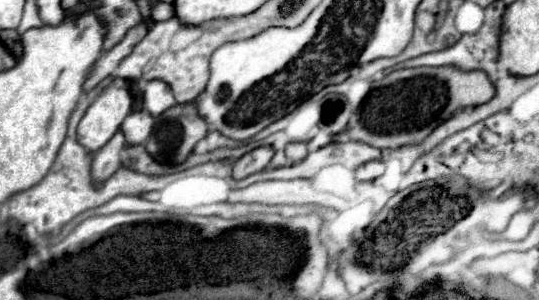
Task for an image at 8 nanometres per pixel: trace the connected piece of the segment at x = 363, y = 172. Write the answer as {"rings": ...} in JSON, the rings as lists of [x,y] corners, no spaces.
{"rings":[[[370,160],[356,170],[356,178],[358,180],[376,180],[378,176],[384,174],[384,168],[386,164],[382,160]]]}

